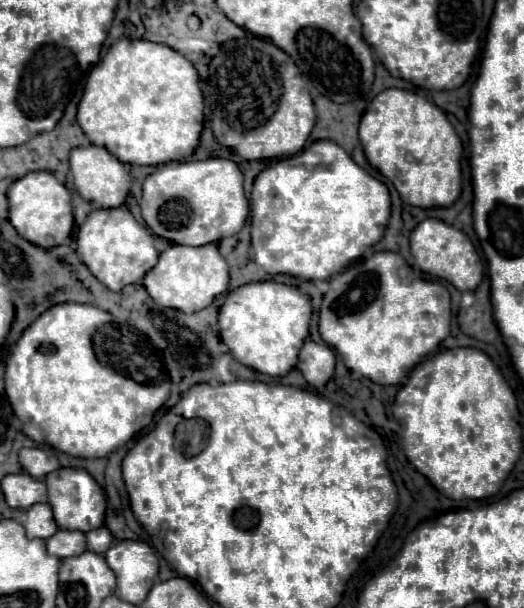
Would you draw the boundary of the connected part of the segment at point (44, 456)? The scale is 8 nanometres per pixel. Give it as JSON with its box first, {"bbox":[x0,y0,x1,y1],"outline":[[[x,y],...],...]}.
{"bbox":[18,448,60,480],"outline":[[[22,448],[18,452],[18,460],[20,460],[24,472],[28,472],[30,476],[34,476],[38,480],[42,480],[42,476],[60,468],[58,458],[46,448]]]}

